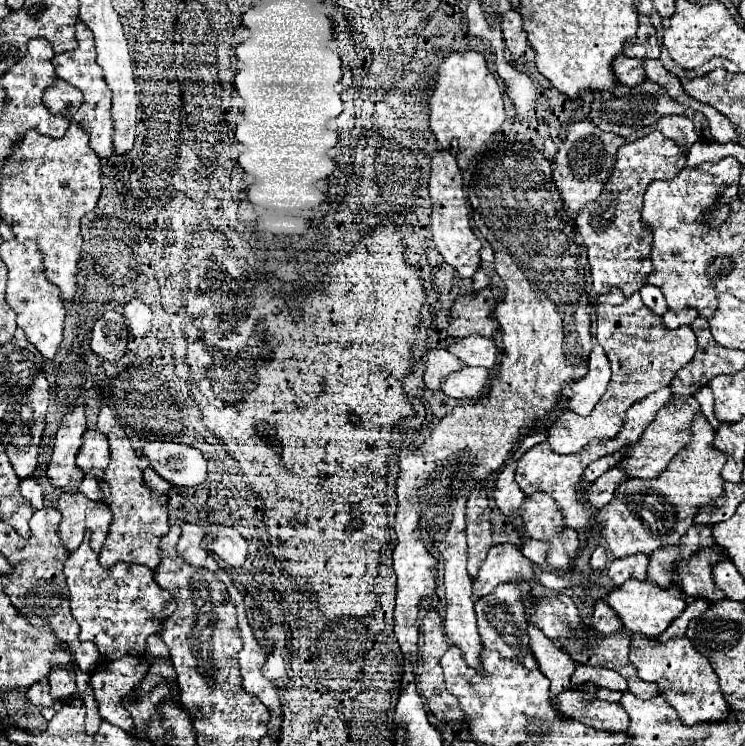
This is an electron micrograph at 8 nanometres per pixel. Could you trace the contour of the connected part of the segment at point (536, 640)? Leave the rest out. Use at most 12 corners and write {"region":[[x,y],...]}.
{"region":[[527,621],[531,650],[555,696],[571,688],[575,662]]}

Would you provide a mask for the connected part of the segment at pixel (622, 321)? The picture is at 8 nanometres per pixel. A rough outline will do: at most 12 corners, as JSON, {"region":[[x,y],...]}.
{"region":[[639,292],[597,298],[613,370],[587,418],[563,412],[551,450],[615,438],[629,406],[691,362],[691,326],[667,330]]}

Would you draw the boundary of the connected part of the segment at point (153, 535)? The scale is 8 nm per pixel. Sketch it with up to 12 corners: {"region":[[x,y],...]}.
{"region":[[103,400],[113,522],[99,564],[159,564],[167,508],[147,486],[125,428]]}

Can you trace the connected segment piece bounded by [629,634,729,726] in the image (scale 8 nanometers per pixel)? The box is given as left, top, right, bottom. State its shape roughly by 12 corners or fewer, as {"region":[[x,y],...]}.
{"region":[[631,636],[629,658],[685,726],[729,716],[719,678],[685,636]]}

